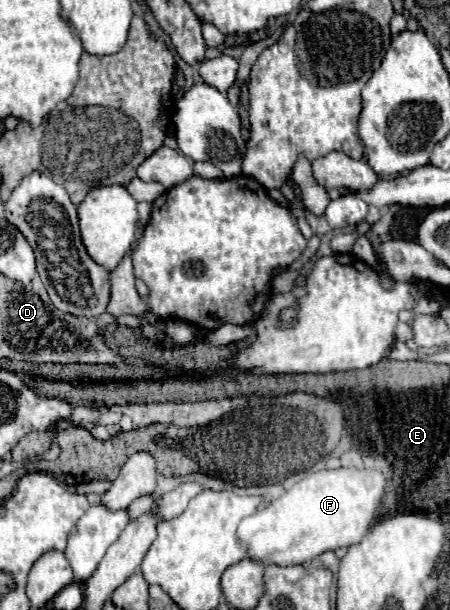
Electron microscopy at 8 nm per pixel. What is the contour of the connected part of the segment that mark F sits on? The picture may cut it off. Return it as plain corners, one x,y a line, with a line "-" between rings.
334,469
308,473
266,509
244,517
238,541
248,547
252,561
274,565
302,565
314,557
356,545
374,523
386,481
378,471

